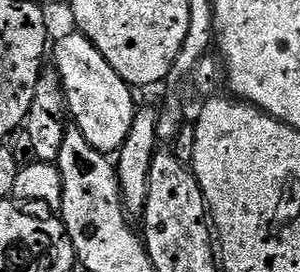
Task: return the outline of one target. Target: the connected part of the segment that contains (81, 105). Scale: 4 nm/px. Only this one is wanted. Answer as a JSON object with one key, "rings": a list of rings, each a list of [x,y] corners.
{"rings":[[[71,31],[55,45],[53,42],[52,61],[53,57],[73,128],[80,130],[84,139],[96,147],[96,151],[107,155],[117,154],[132,131],[136,110],[135,90],[120,79],[120,75],[116,75],[108,59],[104,59],[104,55],[100,55],[100,51],[96,51],[94,44],[82,33]]]}

